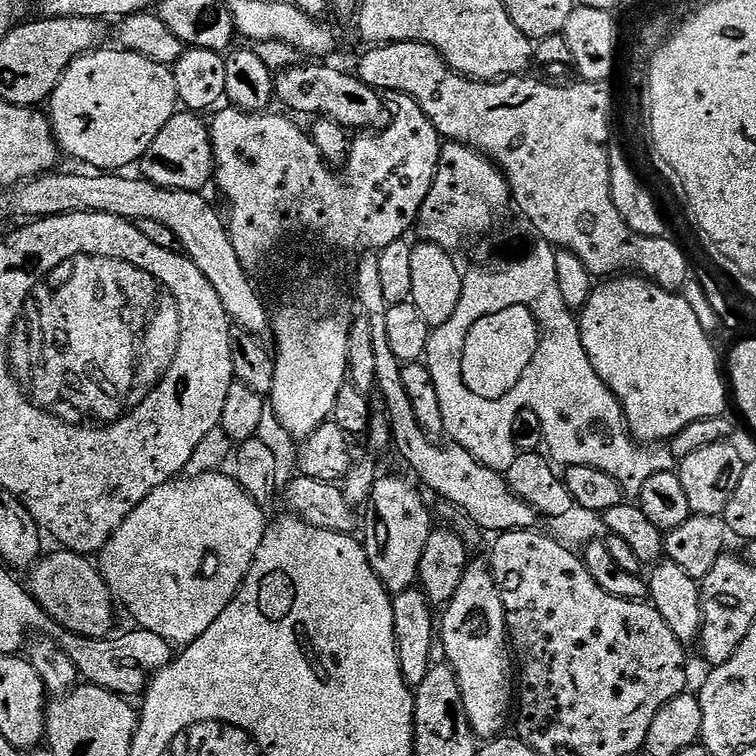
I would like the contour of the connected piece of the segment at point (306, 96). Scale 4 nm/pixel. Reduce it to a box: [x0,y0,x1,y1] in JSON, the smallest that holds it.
[274,62,385,130]

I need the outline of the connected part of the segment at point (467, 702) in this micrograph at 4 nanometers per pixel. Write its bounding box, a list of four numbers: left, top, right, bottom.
[438,559,514,742]

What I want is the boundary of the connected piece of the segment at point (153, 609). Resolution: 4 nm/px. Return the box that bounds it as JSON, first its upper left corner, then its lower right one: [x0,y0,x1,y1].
[98,470,268,646]

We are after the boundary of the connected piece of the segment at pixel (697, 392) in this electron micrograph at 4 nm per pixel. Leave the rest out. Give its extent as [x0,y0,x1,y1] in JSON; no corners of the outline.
[578,274,730,446]

